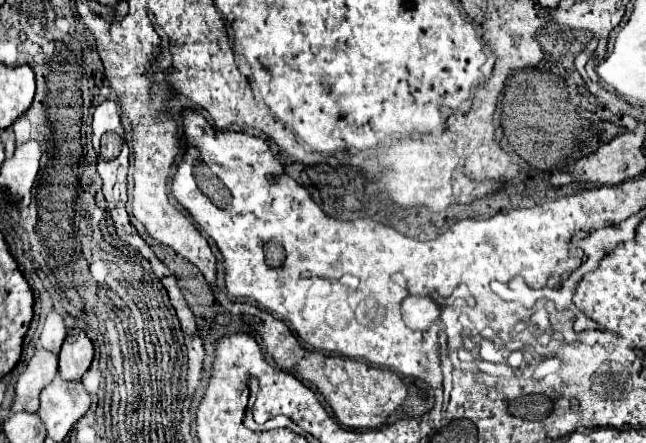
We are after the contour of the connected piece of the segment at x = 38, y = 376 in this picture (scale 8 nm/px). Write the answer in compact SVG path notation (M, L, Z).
M38 348L28 362L24 374L16 382L16 408L26 412L38 410L38 394L44 386L48 386L58 374L58 358L42 348Z

